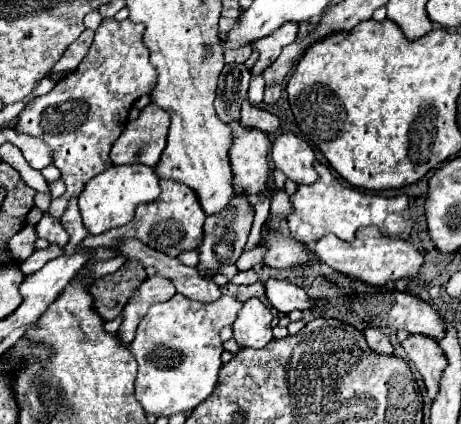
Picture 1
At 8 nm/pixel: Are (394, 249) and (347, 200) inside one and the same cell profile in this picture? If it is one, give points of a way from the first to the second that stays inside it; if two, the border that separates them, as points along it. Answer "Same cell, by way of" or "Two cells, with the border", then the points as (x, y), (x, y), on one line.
Two cells, with the border (349, 242), (354, 239), (355, 233), (360, 228), (371, 225), (375, 225), (375, 227), (381, 228), (381, 231), (383, 232), (384, 236), (408, 240)

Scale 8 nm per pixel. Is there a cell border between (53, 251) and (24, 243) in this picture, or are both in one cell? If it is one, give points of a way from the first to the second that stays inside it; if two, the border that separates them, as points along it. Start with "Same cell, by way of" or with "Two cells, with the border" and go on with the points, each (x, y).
Two cells, with the border (18, 264), (24, 262), (24, 260), (27, 260), (37, 250)

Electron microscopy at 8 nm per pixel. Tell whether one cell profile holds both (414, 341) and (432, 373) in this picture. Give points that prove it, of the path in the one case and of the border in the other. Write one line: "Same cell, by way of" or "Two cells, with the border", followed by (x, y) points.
Same cell, by way of (421, 358)

